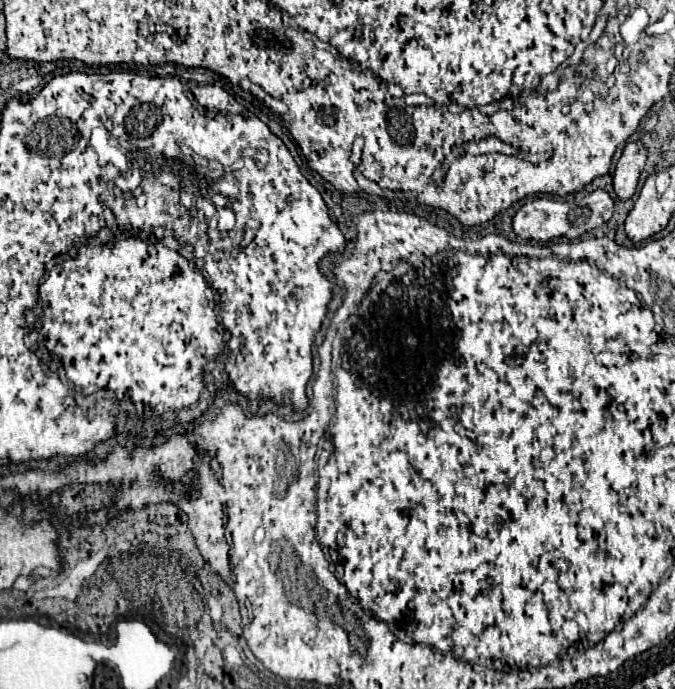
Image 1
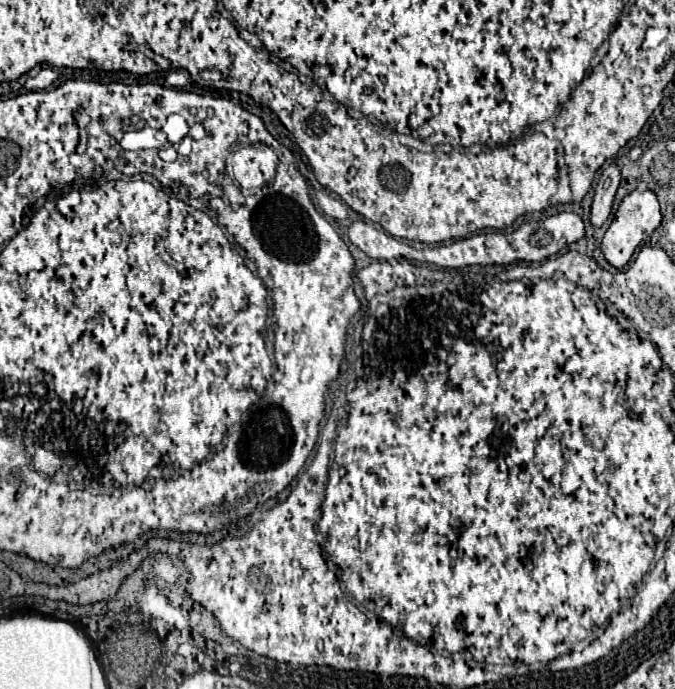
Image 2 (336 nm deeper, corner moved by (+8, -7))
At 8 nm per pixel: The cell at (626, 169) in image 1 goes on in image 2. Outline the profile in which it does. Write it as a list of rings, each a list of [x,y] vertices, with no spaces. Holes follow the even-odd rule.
[[[610,163],[596,185],[596,193],[594,193],[594,201],[592,201],[592,213],[590,213],[590,221],[592,225],[600,227],[602,223],[606,223],[610,211],[612,211],[612,203],[614,203],[614,195],[616,189],[620,185],[620,169],[616,163]]]

